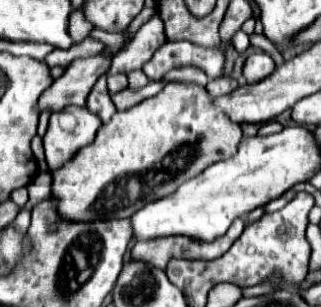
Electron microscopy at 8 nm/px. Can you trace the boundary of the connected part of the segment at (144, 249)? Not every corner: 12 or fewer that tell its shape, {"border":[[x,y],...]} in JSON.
{"border":[[244,219],[218,239],[158,237],[138,241],[130,257],[164,269],[170,257],[218,259],[244,229]]}

